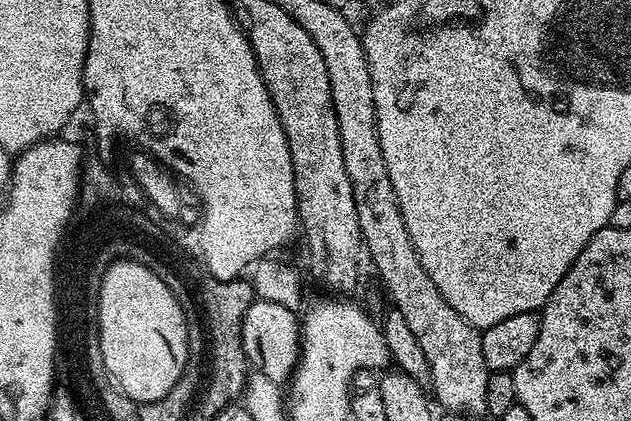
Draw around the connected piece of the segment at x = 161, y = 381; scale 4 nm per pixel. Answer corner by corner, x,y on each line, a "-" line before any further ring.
119,265
112,269
107,277
105,287
100,288
99,316
103,319
103,349
107,356
107,364
115,376
122,381
124,389
132,397
151,400
170,389
171,383
178,377
179,366
183,364
183,320
175,301
163,285
147,273
146,269
135,268
135,265

